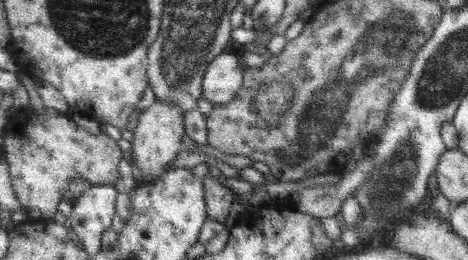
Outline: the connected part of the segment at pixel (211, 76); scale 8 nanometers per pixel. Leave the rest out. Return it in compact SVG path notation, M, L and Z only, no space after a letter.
M222 53L206 69L203 96L213 104L228 104L243 84L244 68L234 53Z

